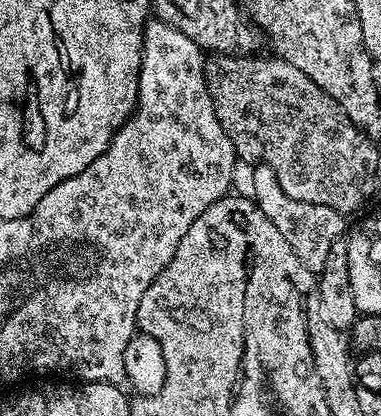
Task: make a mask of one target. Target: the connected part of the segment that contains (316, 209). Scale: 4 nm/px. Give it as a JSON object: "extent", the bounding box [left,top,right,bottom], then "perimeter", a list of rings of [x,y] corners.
{"extent":[252,164,347,274],"perimeter":[[[254,164],[252,186],[254,203],[270,219],[272,226],[276,226],[280,234],[284,234],[288,246],[296,250],[296,258],[300,258],[304,266],[308,266],[311,272],[317,274],[324,266],[324,258],[328,258],[328,250],[332,250],[332,242],[343,239],[347,231],[347,217],[332,209],[331,206],[313,205],[312,202],[290,198],[280,188],[276,174],[266,164]]]}

